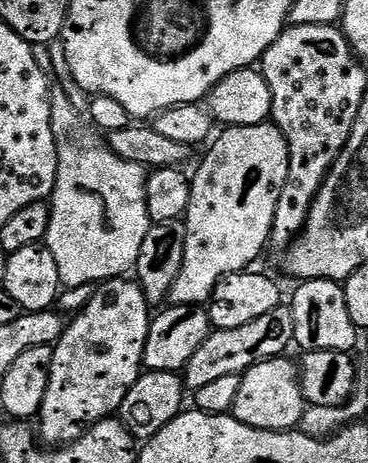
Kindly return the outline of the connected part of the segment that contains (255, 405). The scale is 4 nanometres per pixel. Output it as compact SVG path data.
M287 356L275 357L247 369L240 377L238 399L234 399L231 416L255 429L295 430L304 414L306 402L297 362L288 360Z

